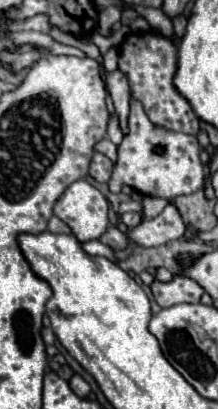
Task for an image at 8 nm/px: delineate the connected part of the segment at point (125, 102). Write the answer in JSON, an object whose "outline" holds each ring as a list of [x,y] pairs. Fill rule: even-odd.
{"outline":[[[114,70],[112,74],[106,74],[108,80],[108,88],[114,100],[114,108],[116,108],[116,116],[120,122],[120,130],[126,136],[128,130],[128,116],[130,116],[130,94],[128,94],[128,80],[120,70]]]}

